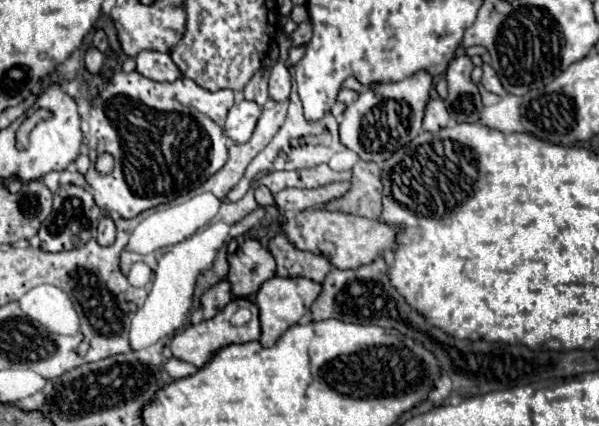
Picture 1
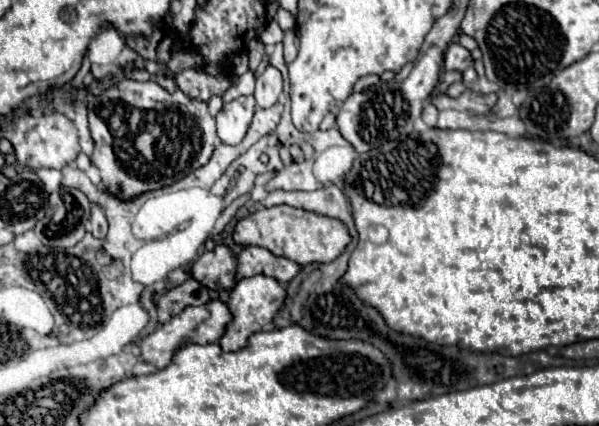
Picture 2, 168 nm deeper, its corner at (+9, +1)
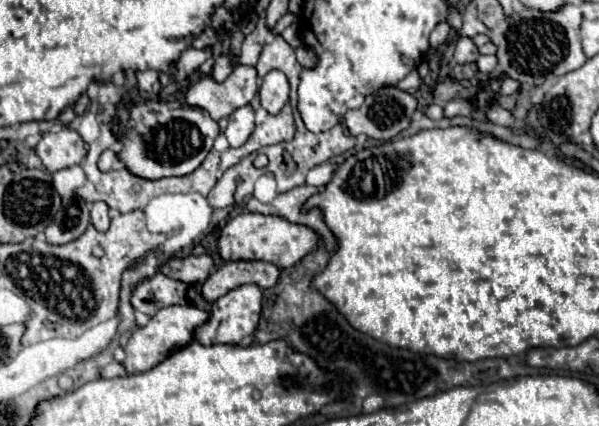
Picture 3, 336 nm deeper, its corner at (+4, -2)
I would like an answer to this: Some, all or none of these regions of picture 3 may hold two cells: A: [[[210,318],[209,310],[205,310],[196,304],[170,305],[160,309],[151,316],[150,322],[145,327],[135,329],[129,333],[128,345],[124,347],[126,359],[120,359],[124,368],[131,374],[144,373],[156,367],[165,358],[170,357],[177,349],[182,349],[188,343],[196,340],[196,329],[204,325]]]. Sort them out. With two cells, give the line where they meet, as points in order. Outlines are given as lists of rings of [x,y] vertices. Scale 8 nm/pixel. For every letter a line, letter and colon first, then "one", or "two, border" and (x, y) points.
A: one

